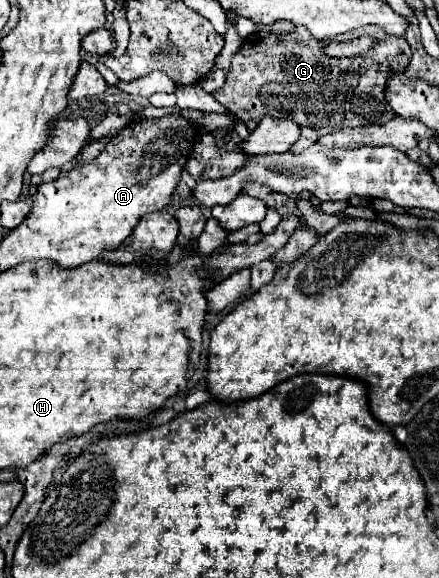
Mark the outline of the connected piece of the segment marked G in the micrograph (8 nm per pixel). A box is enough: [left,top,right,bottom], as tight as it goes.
[214,26,412,136]

